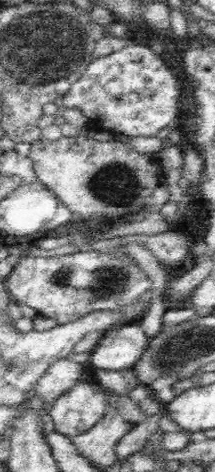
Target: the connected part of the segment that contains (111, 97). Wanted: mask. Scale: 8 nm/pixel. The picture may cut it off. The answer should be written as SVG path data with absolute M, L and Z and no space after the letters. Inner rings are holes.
M132 41L118 51L95 57L88 67L63 95L63 105L77 107L86 117L100 121L95 128L111 130L127 135L153 135L158 130L172 124L177 118L177 105L180 99L180 80L168 64L167 55L154 53L149 45Z

